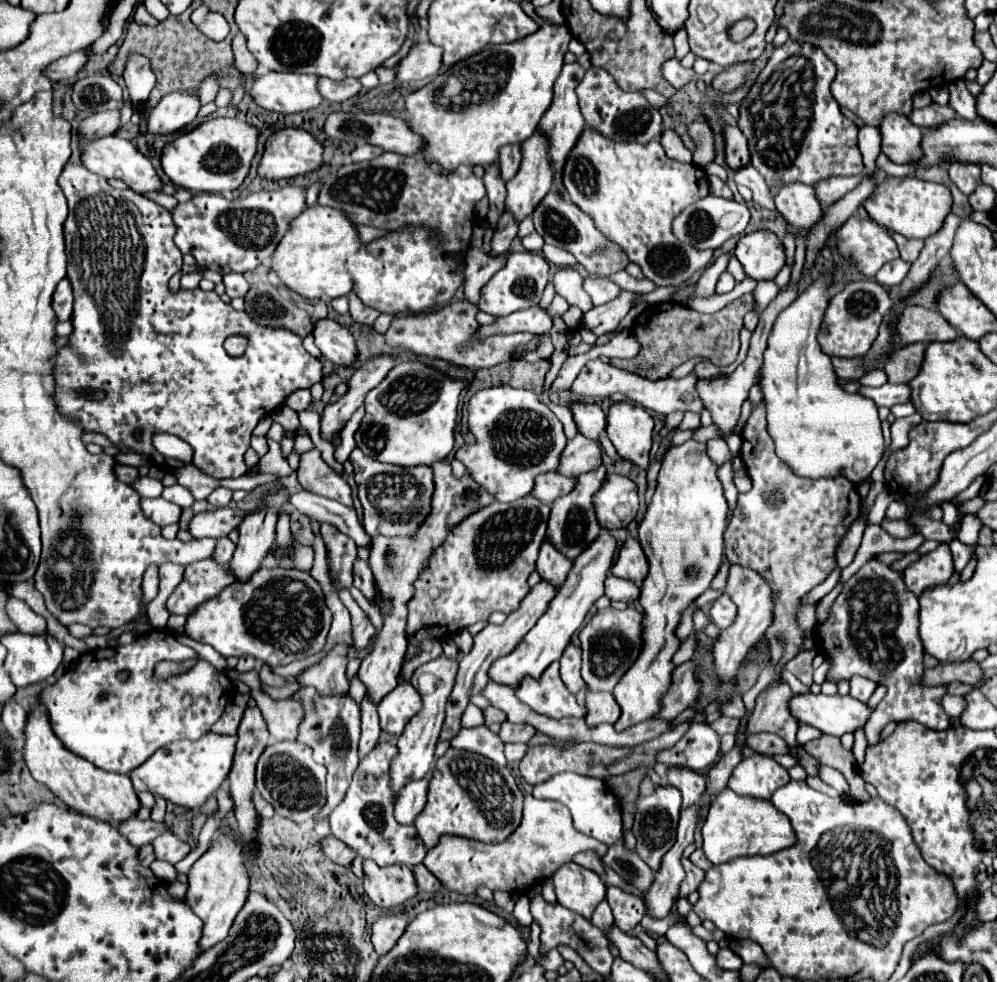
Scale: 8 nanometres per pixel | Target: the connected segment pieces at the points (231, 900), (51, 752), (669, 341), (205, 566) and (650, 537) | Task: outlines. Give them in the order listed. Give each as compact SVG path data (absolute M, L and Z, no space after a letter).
M222 834L210 844L208 852L202 858L198 858L192 870L188 872L188 890L184 902L192 908L194 914L198 914L204 920L202 940L198 944L202 952L210 950L228 936L230 924L234 922L234 916L246 902L246 896L248 896L248 872L246 868L242 868L240 844L232 836Z
M32 710L26 720L24 734L26 734L24 760L32 772L32 778L46 784L68 808L72 808L80 814L110 822L110 824L122 822L136 814L140 802L138 802L136 790L132 788L130 778L124 774L118 774L118 772L102 770L102 768L90 764L86 758L72 754L52 732L50 720L46 714L36 716Z
M744 294L738 300L730 302L726 308L718 310L716 314L700 314L692 312L692 308L686 308L676 302L662 302L662 304L652 304L648 306L638 320L634 320L632 326L632 336L640 342L640 352L632 360L612 360L612 364L640 374L642 378L648 380L658 380L658 378L668 378L670 372L684 364L690 354L694 356L708 356L712 362L726 366L736 360L740 342L740 330L742 330L742 318L746 312L750 312L754 306L752 294Z
M210 558L192 562L186 566L184 580L176 586L172 596L166 602L166 610L170 614L192 614L202 602L218 596L226 586L230 586L234 578L230 576L228 564L214 566Z
M696 440L672 446L662 458L656 494L638 528L640 544L650 562L650 572L640 594L640 604L644 608L644 648L642 656L638 656L614 688L614 696L622 708L622 714L614 724L618 732L648 720L658 712L658 700L670 686L670 672L674 670L672 656L680 646L680 640L674 634L680 614L696 596L710 588L712 578L722 566L722 536L728 522L728 502L716 472L718 466L710 460L706 444Z

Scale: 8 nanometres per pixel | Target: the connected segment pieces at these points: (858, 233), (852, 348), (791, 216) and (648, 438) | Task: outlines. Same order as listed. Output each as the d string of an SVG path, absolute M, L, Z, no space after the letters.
M852 216L838 230L838 250L868 278L872 278L886 262L900 258L890 232L874 220L862 220L858 216Z
M860 280L860 282L848 282L842 292L832 296L820 334L818 342L822 350L828 356L840 356L840 358L860 358L866 356L870 346L874 344L878 336L878 328L882 324L884 314L894 306L888 290L880 286L874 280Z
M786 184L774 202L784 220L798 230L810 230L822 220L822 206L814 194L814 188L810 186Z
M618 402L608 412L608 438L612 440L620 458L648 468L648 454L652 448L654 418L646 408L630 402Z

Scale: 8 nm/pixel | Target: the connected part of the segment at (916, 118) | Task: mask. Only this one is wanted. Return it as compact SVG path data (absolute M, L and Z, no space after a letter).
M932 102L926 108L912 110L912 114L908 118L910 118L910 122L914 122L920 128L932 128L932 126L944 124L946 120L950 120L954 116L956 116L956 112L950 106L938 106L938 104Z

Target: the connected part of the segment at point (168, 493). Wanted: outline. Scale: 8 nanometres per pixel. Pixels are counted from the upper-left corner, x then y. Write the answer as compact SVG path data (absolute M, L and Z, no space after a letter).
M174 484L174 486L164 488L162 498L166 498L168 502L178 504L180 508L192 508L192 504L196 502L196 500L194 500L194 496L192 496L184 486L180 486L180 484Z

